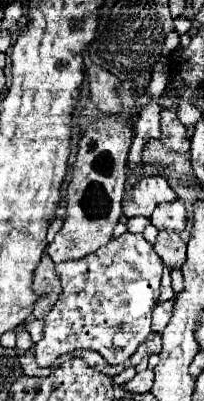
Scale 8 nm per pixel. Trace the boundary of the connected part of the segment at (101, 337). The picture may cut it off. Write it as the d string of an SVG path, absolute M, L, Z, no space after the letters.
M127 231L121 237L112 238L95 253L85 255L77 261L59 263L55 269L61 279L61 295L44 320L43 339L35 345L37 363L41 367L49 367L59 355L71 353L75 349L93 349L101 353L109 365L117 365L129 359L139 343L143 343L145 337L151 333L151 309L159 301L163 263L155 249L143 239L141 233Z

